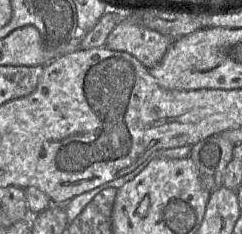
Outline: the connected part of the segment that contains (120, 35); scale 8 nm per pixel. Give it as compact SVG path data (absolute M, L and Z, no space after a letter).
M120 22L108 35L105 47L137 58L151 69L158 65L173 39L132 22Z

